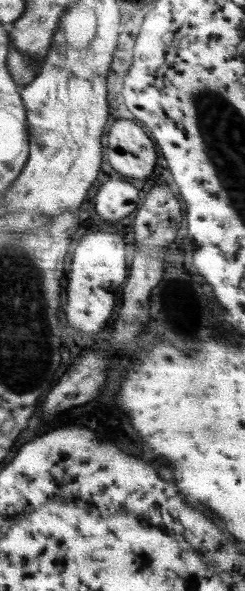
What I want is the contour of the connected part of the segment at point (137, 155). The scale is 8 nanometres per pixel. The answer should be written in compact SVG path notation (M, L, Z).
M118 119L107 134L108 163L124 179L146 179L156 165L152 139L128 119Z

